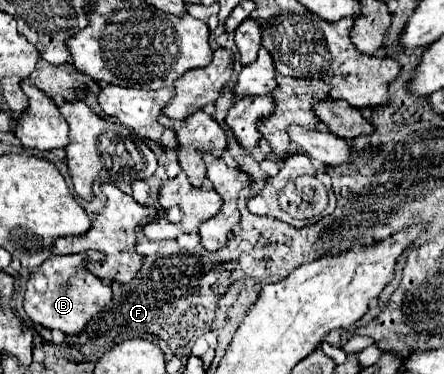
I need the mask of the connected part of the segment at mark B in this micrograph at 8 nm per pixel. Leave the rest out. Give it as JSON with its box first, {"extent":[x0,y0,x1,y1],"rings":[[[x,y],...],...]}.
{"extent":[25,251,111,335],"rings":[[[87,251],[77,255],[53,255],[37,271],[31,273],[25,289],[25,311],[29,319],[45,329],[59,329],[65,335],[79,335],[93,315],[111,301],[111,287],[89,273],[87,263],[105,259],[103,253]]]}

